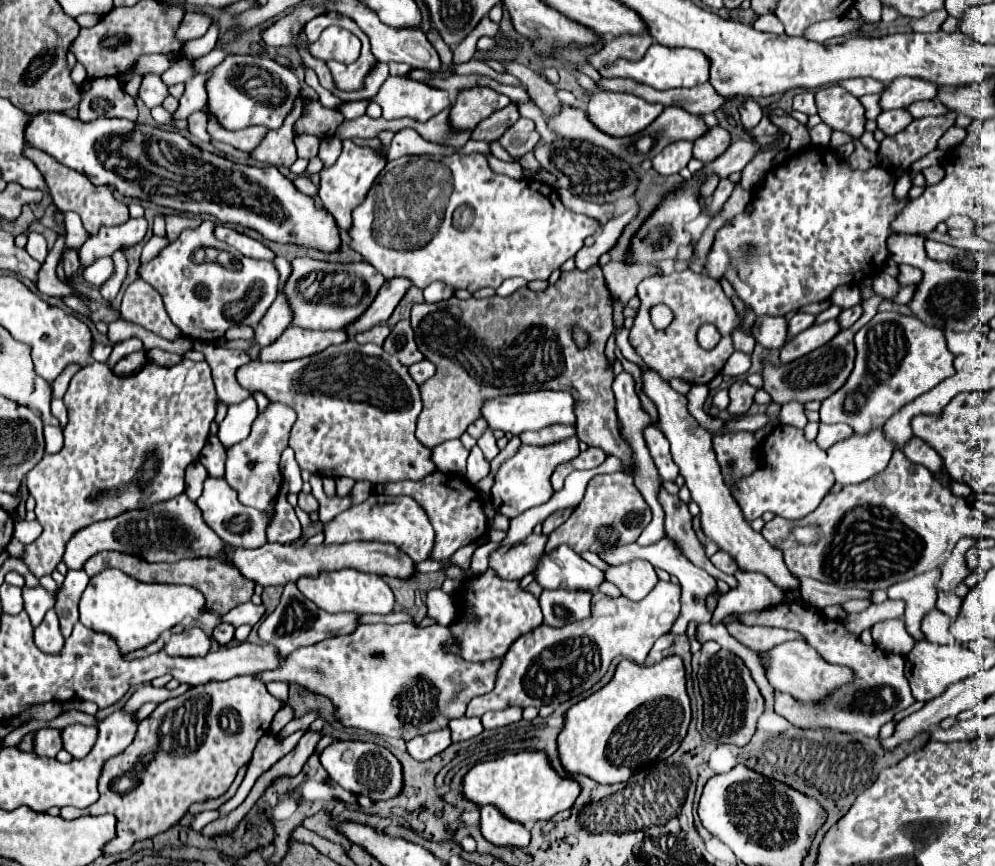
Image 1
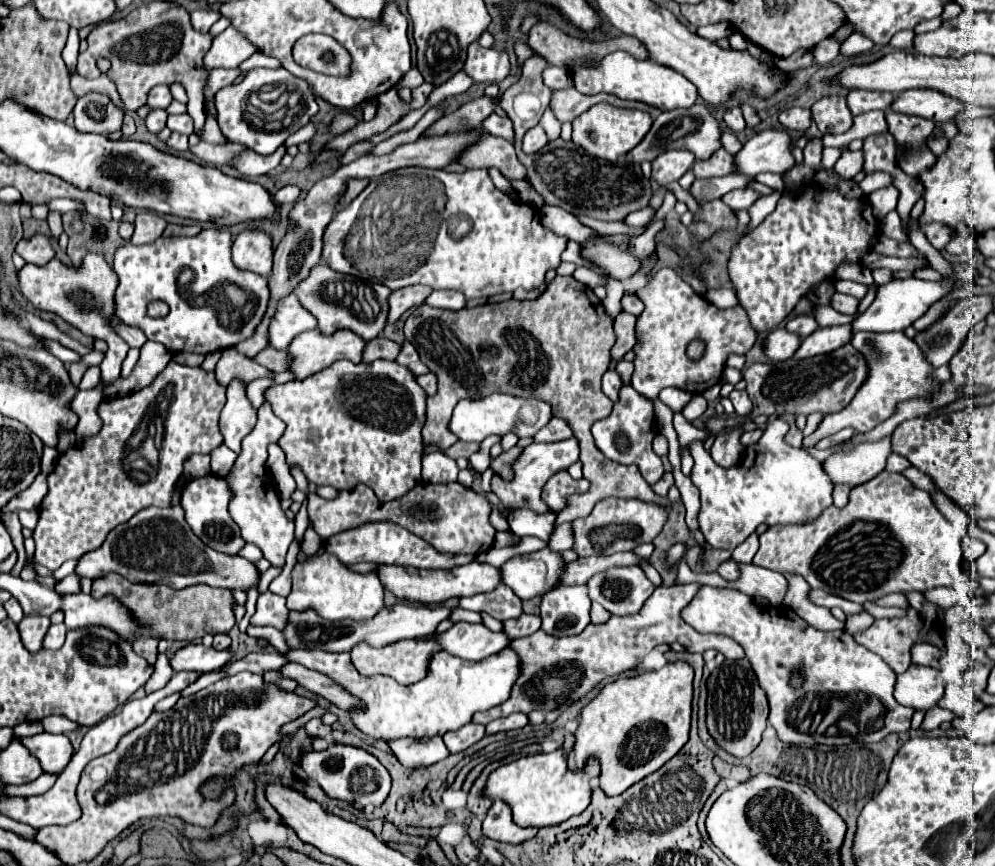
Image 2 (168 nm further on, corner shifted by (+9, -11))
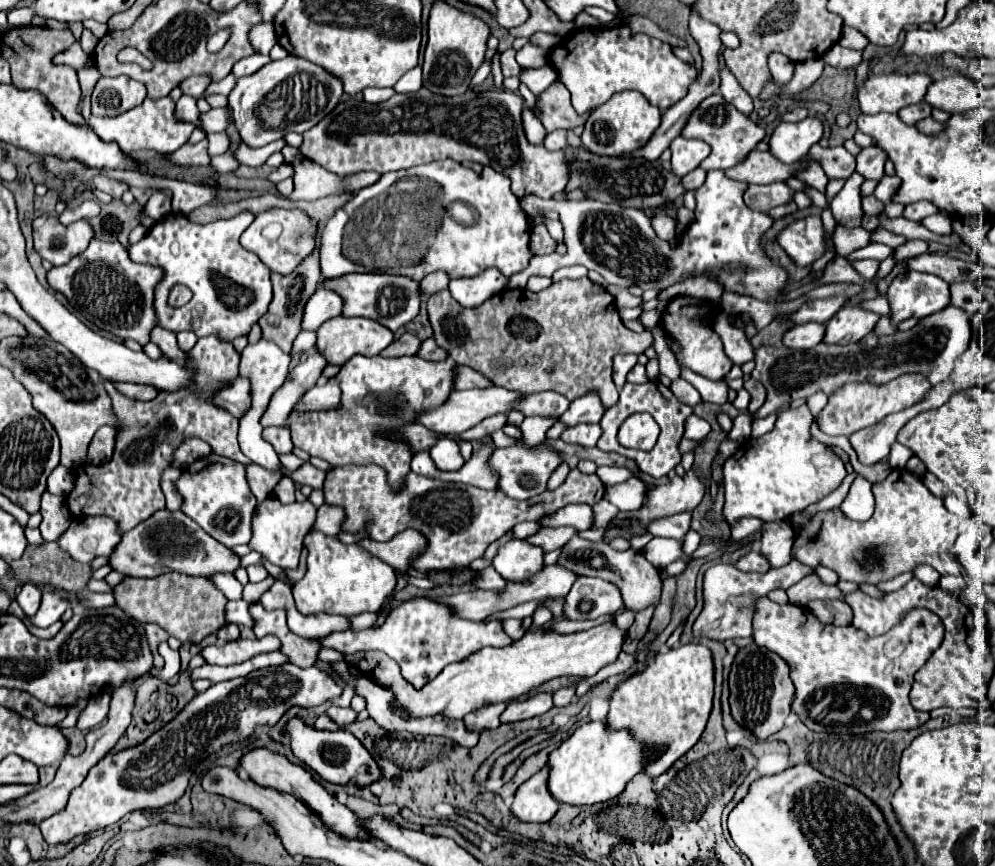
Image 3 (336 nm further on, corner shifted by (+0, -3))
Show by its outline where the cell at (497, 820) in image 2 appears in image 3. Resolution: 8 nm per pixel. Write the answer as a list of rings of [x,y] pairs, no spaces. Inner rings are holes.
[[[548,765],[520,785],[514,803],[510,807],[518,819],[526,823],[546,823],[556,815],[560,803],[552,797],[552,793],[548,793],[546,783],[548,783]]]

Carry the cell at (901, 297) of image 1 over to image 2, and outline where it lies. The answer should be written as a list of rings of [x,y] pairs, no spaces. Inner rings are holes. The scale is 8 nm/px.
[[[951,263],[951,275],[943,275],[941,281],[921,281],[921,279],[913,279],[913,277],[893,279],[887,285],[881,285],[877,289],[875,301],[869,305],[869,309],[865,313],[859,313],[851,321],[851,329],[853,329],[853,333],[857,333],[857,331],[875,331],[875,333],[903,331],[909,325],[913,325],[913,321],[917,321],[921,315],[925,315],[927,309],[935,301],[945,297],[947,293],[961,289],[961,287],[971,289],[975,277],[977,277],[977,269],[973,267],[973,263]]]

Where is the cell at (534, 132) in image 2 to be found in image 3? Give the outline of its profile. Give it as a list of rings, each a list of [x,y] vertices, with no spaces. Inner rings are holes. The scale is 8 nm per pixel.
[[[554,131],[554,133],[548,133],[546,139],[544,139],[544,147],[548,151],[558,151],[558,149],[564,149],[568,143],[566,143],[566,131]]]

